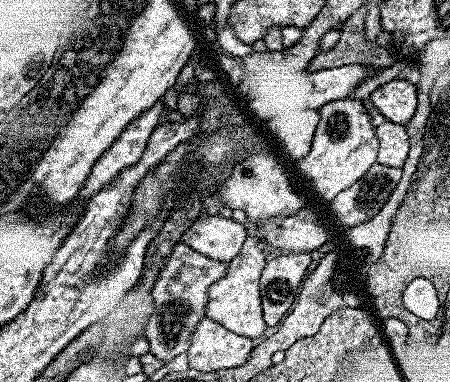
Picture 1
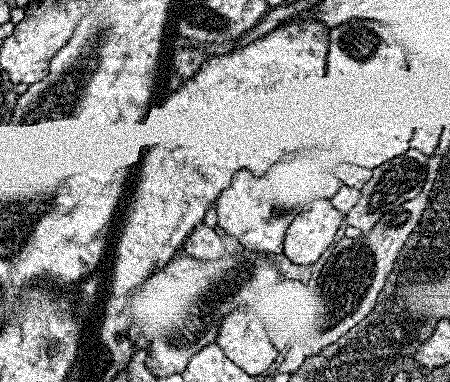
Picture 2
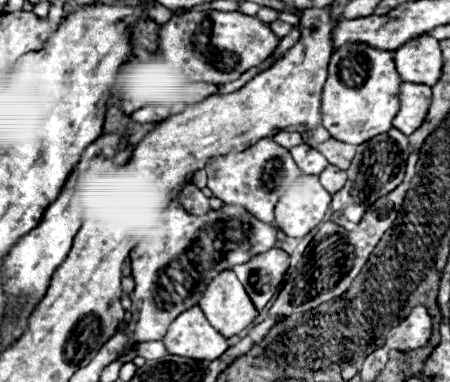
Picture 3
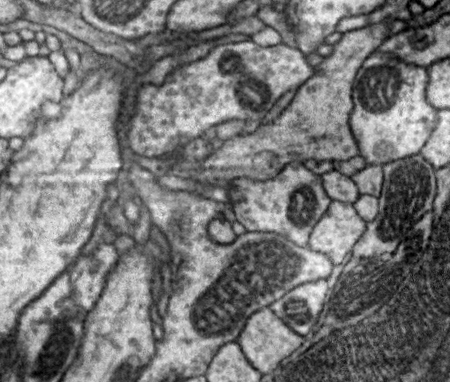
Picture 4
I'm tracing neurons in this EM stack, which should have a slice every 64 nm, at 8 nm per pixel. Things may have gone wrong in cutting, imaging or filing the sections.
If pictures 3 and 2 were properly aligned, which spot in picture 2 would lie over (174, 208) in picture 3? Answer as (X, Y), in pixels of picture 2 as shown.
(185, 248)

